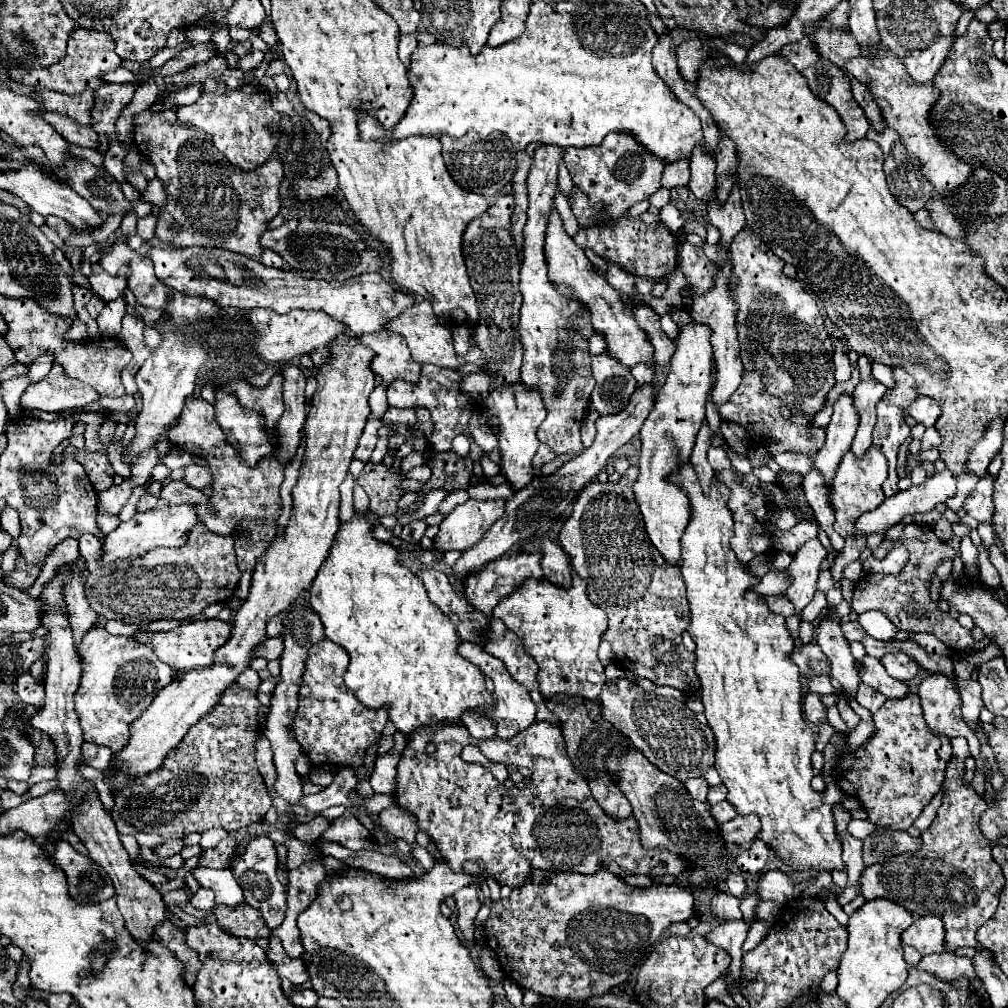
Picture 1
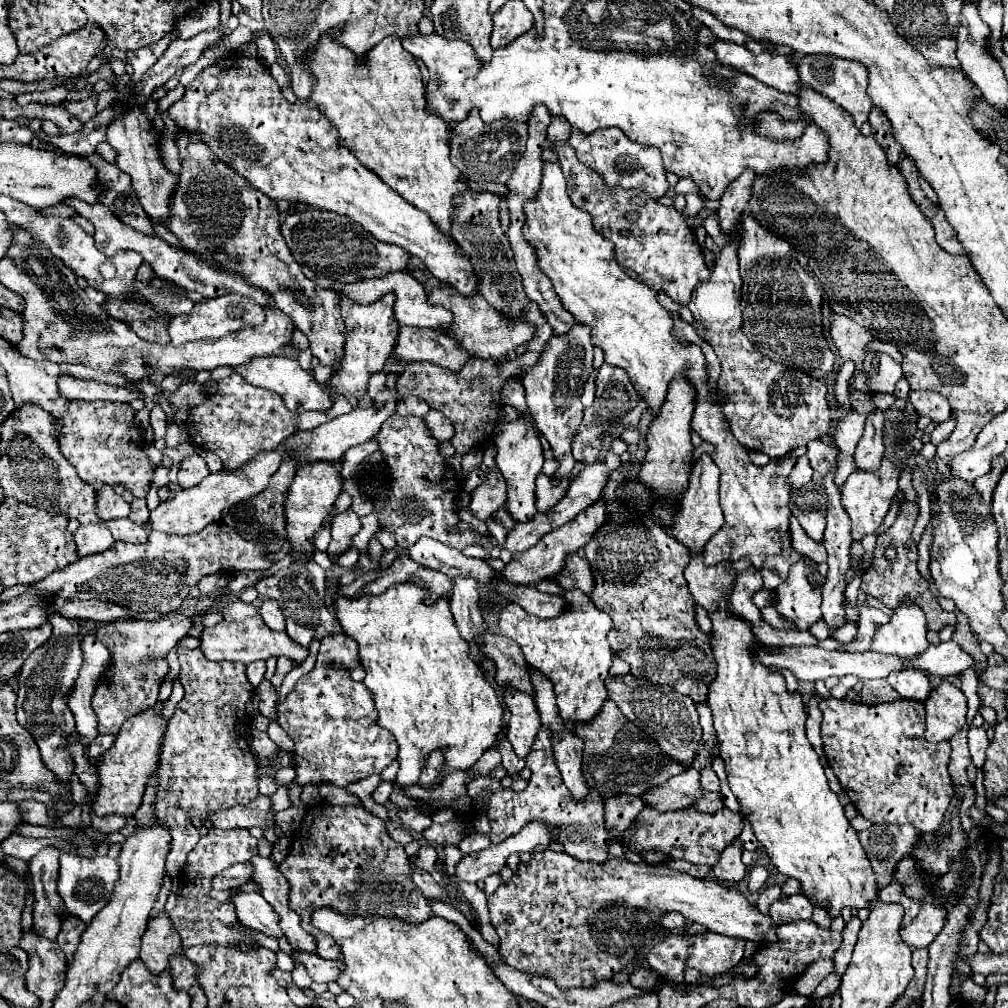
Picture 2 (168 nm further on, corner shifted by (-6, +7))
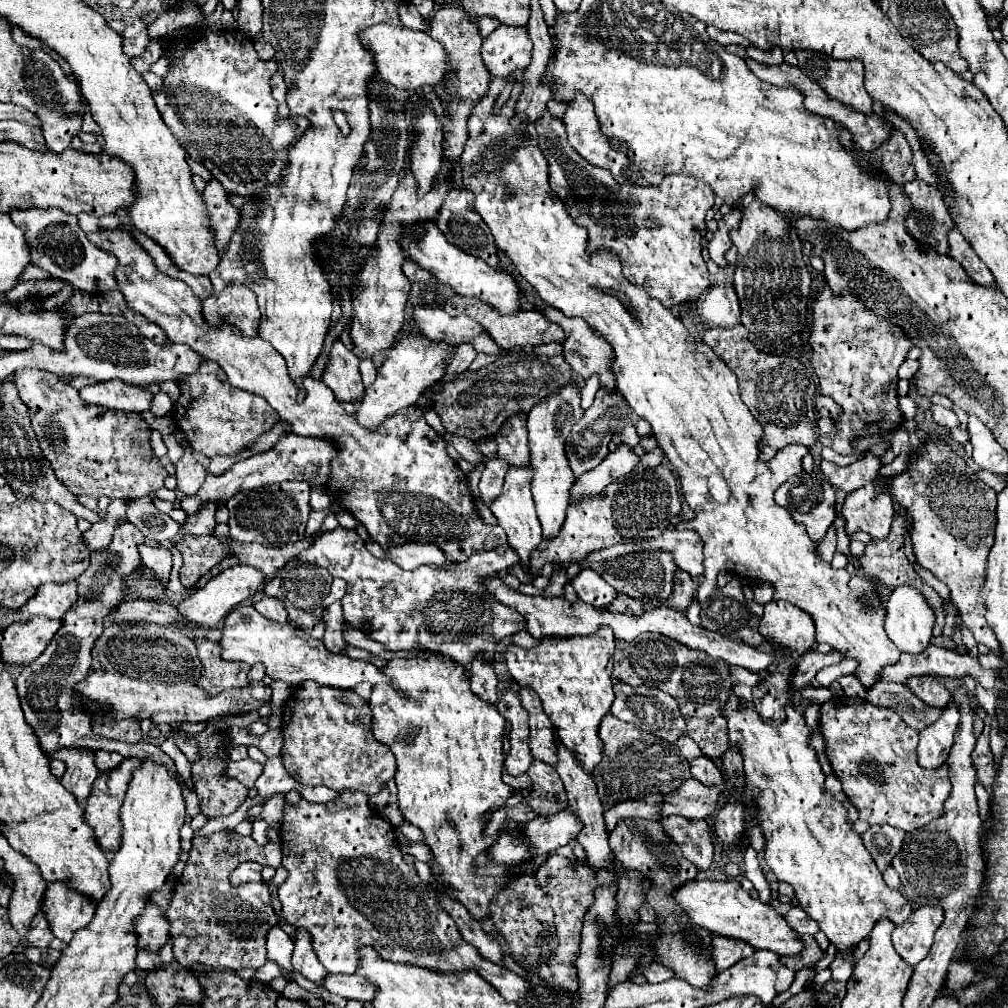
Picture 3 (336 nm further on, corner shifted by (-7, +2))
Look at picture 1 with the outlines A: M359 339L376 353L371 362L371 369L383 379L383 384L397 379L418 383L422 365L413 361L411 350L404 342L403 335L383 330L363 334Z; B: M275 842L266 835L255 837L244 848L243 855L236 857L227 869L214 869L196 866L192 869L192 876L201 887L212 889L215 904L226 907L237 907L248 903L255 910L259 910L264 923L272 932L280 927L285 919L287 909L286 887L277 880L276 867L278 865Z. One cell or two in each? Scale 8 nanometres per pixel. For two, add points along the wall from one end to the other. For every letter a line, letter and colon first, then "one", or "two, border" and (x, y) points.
A: one
B: two, border (230, 867), (232, 877), (242, 890), (246, 902)

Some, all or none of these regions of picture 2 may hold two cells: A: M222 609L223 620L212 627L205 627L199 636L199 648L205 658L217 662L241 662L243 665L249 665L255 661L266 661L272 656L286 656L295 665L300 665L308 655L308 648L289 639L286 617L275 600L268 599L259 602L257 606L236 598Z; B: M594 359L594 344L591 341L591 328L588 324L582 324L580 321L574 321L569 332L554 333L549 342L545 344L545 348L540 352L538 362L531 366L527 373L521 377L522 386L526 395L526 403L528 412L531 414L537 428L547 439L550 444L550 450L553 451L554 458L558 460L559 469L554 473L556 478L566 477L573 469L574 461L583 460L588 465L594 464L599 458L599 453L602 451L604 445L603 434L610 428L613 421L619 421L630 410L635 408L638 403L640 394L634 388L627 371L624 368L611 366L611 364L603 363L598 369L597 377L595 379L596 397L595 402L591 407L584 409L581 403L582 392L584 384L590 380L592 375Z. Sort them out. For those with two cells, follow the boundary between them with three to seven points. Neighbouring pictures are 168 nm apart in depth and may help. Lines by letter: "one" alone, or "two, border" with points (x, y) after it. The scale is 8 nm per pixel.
A: two, border (258, 606), (257, 610), (261, 619), (271, 629), (274, 631), (285, 631)
B: two, border (584, 409), (581, 421), (572, 438), (571, 455), (574, 460)

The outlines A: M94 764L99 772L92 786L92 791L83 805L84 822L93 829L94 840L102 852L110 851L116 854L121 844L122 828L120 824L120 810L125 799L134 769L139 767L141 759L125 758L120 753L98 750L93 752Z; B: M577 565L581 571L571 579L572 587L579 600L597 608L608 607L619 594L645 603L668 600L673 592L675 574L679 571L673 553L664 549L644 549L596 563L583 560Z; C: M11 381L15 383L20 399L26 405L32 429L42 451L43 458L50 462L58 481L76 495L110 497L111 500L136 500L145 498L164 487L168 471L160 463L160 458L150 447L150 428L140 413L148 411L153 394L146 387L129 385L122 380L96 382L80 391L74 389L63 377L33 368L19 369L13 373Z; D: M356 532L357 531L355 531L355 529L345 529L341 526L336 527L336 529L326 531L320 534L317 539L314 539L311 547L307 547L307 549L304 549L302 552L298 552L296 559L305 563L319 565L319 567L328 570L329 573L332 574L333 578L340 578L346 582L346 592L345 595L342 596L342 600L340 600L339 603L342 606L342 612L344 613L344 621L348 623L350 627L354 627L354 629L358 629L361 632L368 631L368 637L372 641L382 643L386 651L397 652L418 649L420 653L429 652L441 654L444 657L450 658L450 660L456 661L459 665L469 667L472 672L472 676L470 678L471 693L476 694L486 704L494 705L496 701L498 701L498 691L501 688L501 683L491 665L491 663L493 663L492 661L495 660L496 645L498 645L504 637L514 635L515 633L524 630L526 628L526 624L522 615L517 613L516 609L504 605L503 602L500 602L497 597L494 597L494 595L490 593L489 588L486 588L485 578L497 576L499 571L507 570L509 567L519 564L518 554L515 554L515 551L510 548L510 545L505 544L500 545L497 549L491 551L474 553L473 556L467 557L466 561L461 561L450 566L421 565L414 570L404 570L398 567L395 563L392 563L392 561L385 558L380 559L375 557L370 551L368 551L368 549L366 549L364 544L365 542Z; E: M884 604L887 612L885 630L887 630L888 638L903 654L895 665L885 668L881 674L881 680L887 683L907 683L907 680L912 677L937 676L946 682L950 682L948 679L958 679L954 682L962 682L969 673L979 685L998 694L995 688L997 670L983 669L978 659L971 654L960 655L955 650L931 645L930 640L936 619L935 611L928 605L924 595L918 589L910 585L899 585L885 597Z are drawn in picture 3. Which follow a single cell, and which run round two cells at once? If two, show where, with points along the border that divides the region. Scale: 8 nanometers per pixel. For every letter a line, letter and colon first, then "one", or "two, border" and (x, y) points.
A: two, border (124, 757), (117, 767), (107, 772), (99, 772)
B: two, border (581, 570), (586, 567), (595, 570), (619, 593)
C: two, border (79, 391), (79, 396), (86, 402), (123, 411), (137, 412), (139, 414)
D: two, border (490, 664), (477, 658), (467, 666)
E: two, border (930, 645), (928, 644), (917, 653), (903, 653)

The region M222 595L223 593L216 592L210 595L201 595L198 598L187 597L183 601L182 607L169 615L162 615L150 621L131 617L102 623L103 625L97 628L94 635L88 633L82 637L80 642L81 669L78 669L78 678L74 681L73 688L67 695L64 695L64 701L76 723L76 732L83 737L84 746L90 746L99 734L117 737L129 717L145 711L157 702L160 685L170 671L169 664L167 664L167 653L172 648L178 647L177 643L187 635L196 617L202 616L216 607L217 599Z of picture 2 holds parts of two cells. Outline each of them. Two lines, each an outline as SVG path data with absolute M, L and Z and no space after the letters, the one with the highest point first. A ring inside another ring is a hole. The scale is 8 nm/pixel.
M216 592L198 598L187 597L182 607L169 615L162 615L150 621L131 617L102 623L103 625L97 628L94 635L110 652L109 669L106 675L99 679L91 700L99 734L117 737L129 717L145 711L157 702L160 685L170 671L167 653L178 647L177 643L187 635L196 617L216 607L217 599L222 595L223 593Z
M92 633L82 637L80 646L81 669L78 669L78 678L74 681L73 688L64 695L64 701L76 723L76 732L82 735L84 746L88 747L99 735L91 700L99 679L109 669L110 652Z

